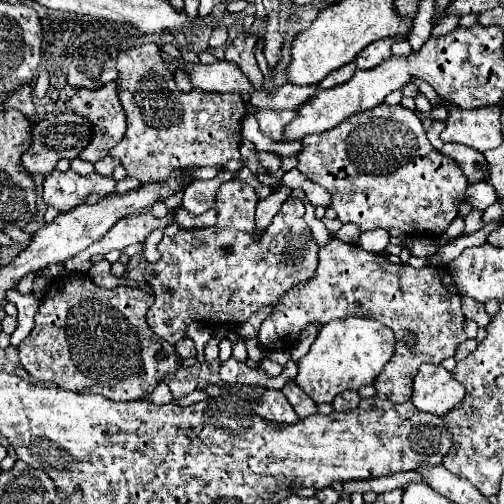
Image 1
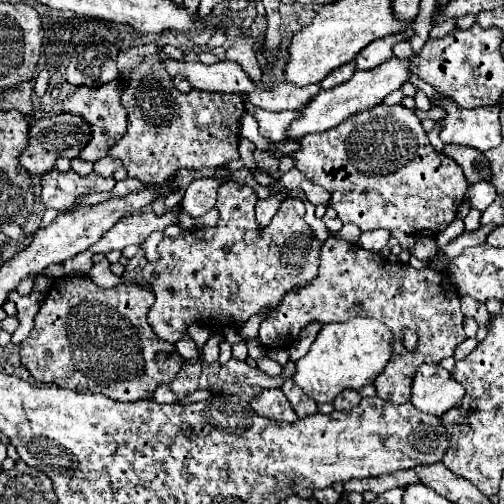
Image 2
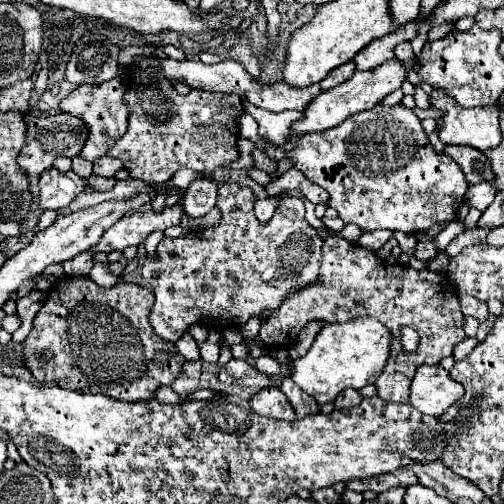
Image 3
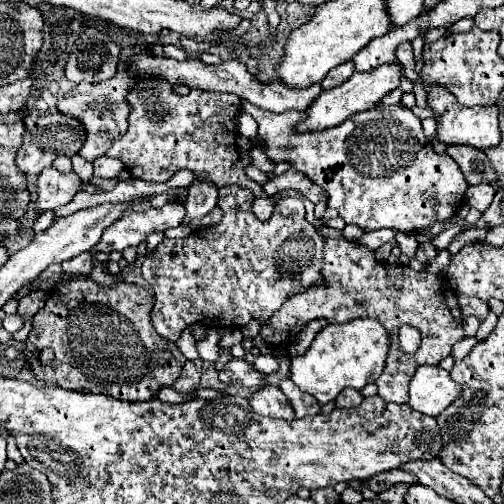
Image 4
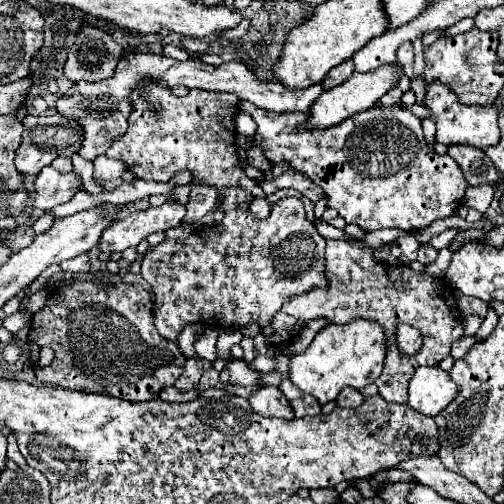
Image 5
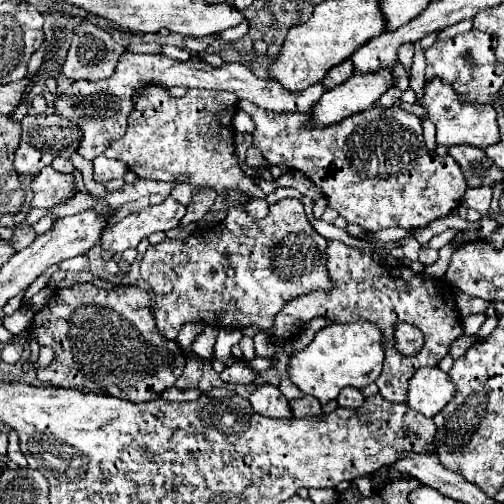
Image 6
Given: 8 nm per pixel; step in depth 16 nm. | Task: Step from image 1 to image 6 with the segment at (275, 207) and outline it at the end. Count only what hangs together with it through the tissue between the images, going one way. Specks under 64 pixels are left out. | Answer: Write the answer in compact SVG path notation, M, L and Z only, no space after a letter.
M250 200L242 206L250 216L256 216L256 218L264 218L268 214L268 204L266 200Z

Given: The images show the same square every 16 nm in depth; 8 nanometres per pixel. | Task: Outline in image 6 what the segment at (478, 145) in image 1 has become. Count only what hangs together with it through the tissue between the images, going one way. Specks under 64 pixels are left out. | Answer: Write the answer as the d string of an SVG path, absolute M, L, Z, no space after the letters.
M438 76L428 80L424 84L424 94L420 100L416 100L418 106L422 106L428 112L428 120L436 126L436 140L440 146L458 146L458 144L470 144L476 148L486 148L490 144L496 144L500 138L498 124L496 124L496 112L490 104L478 104L478 102L464 102L460 94L452 88L452 84L442 82Z

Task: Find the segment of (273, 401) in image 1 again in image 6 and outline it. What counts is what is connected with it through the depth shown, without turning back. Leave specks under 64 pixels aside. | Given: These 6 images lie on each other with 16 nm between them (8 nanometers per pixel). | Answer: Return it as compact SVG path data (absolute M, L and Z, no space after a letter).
M262 384L258 390L250 394L248 400L258 414L274 416L274 418L292 418L284 394L274 384Z

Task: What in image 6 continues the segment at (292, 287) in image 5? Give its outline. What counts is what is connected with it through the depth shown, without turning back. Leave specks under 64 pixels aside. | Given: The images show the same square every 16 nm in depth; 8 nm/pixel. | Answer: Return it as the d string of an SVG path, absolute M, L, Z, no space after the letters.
M232 198L226 218L210 228L196 230L186 240L166 238L164 242L150 246L142 258L142 278L156 294L156 326L174 340L186 322L206 322L212 328L246 328L258 326L270 330L276 314L286 302L316 290L330 292L334 288L326 268L326 240L308 224L304 208L297 198L284 198L271 205L268 216L254 220L242 212L238 198Z

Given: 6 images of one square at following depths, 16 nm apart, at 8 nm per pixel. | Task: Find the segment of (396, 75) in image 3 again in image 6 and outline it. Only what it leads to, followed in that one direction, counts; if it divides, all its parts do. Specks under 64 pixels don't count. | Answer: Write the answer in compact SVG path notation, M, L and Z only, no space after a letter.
M392 68L374 74L354 74L344 84L326 90L320 104L312 110L314 124L328 126L350 114L368 110L392 86Z

